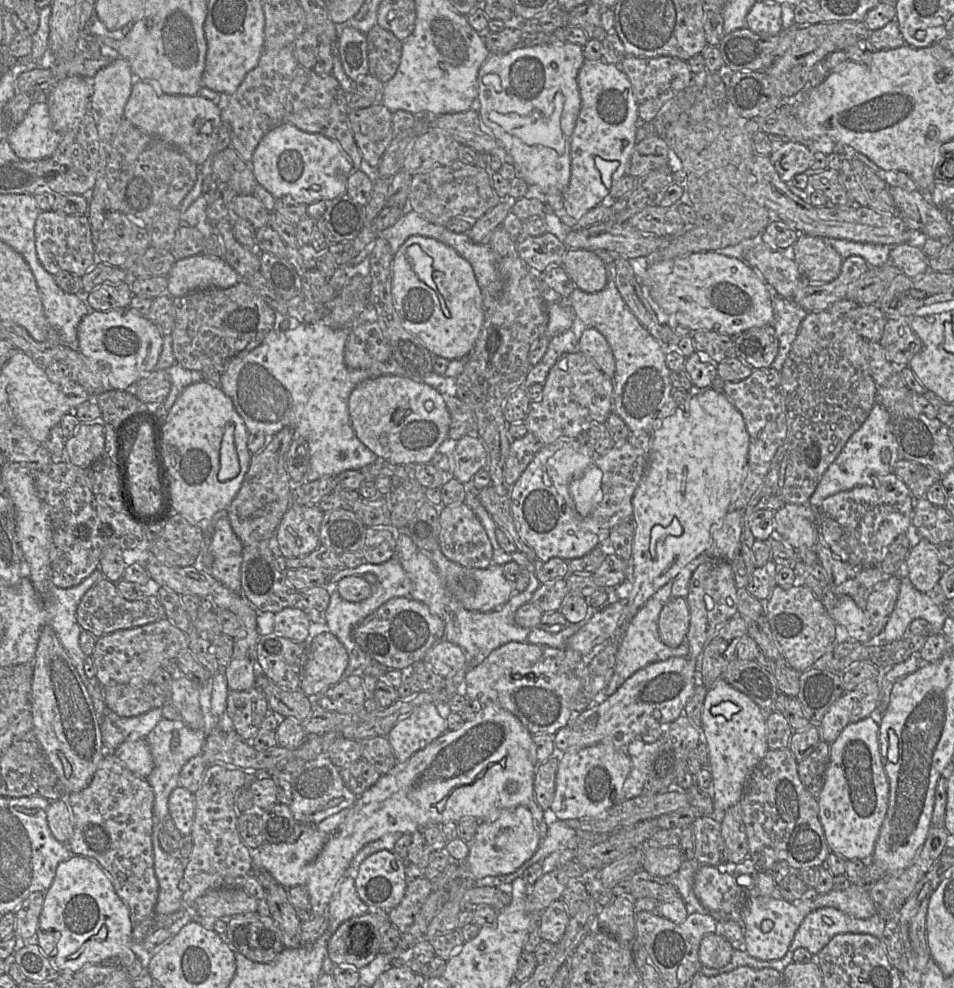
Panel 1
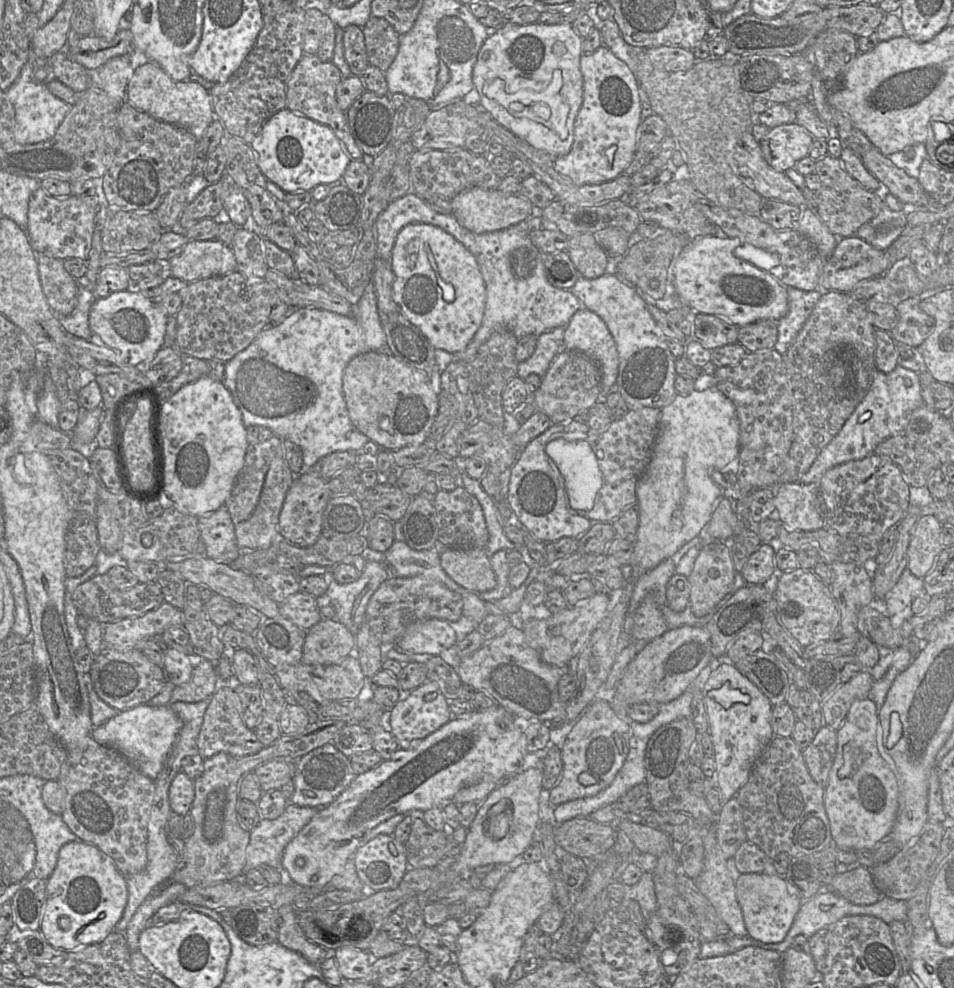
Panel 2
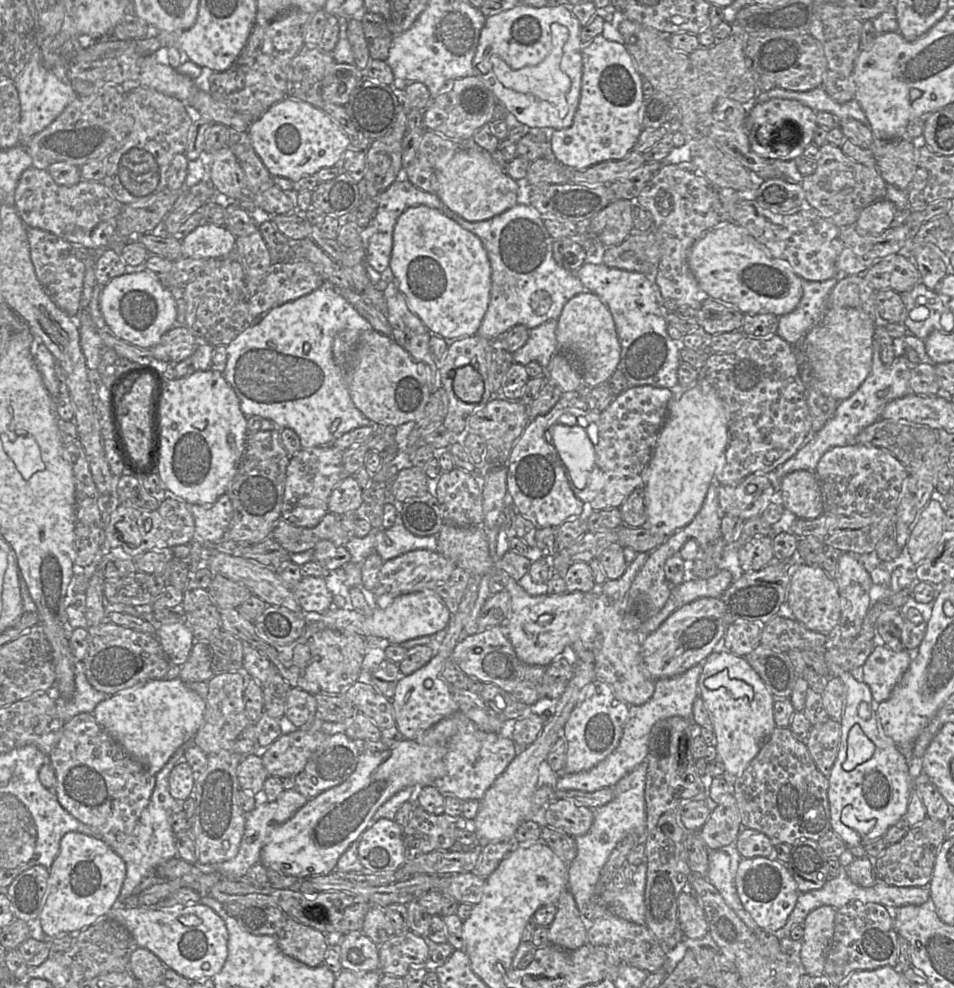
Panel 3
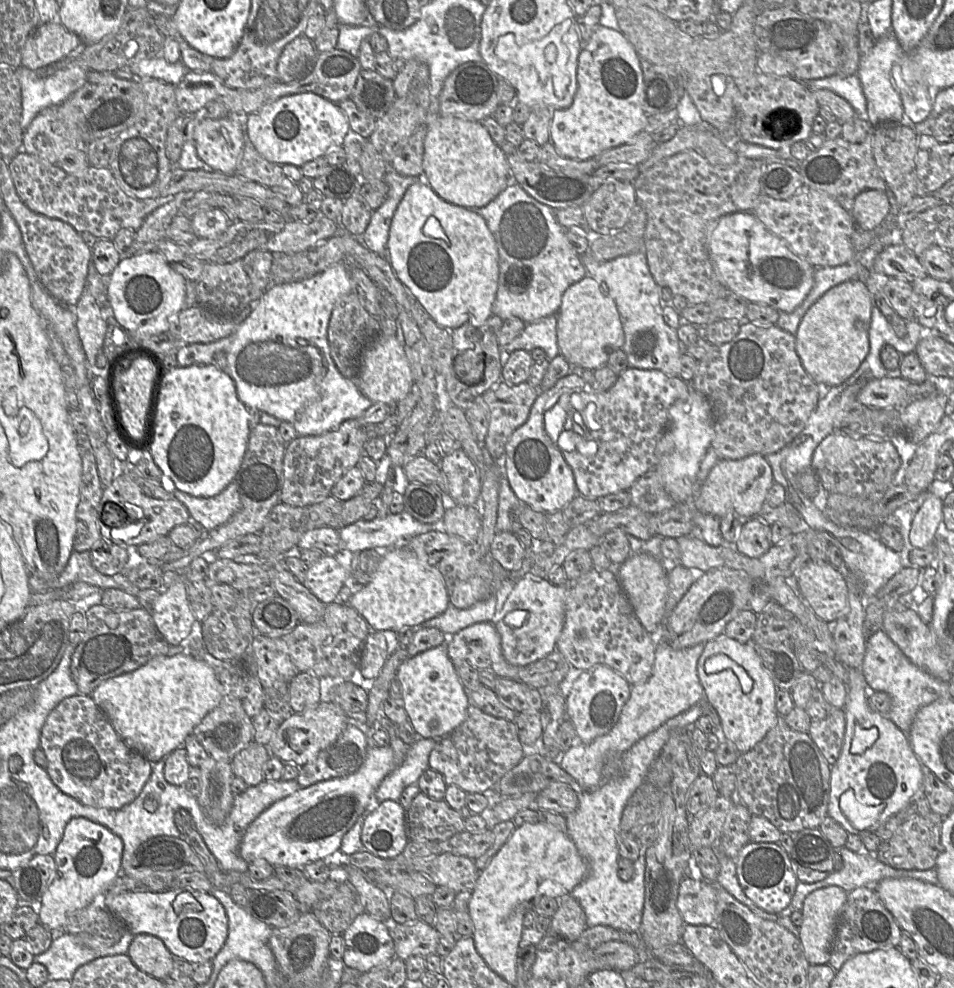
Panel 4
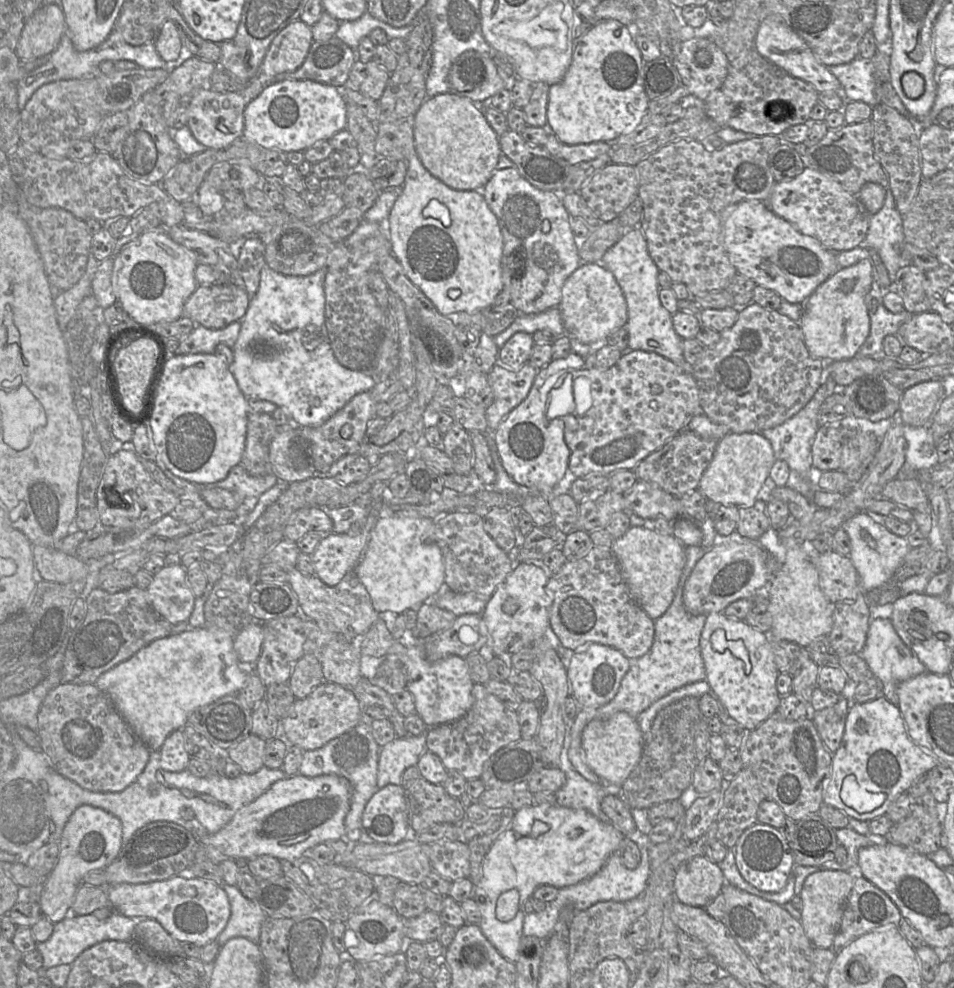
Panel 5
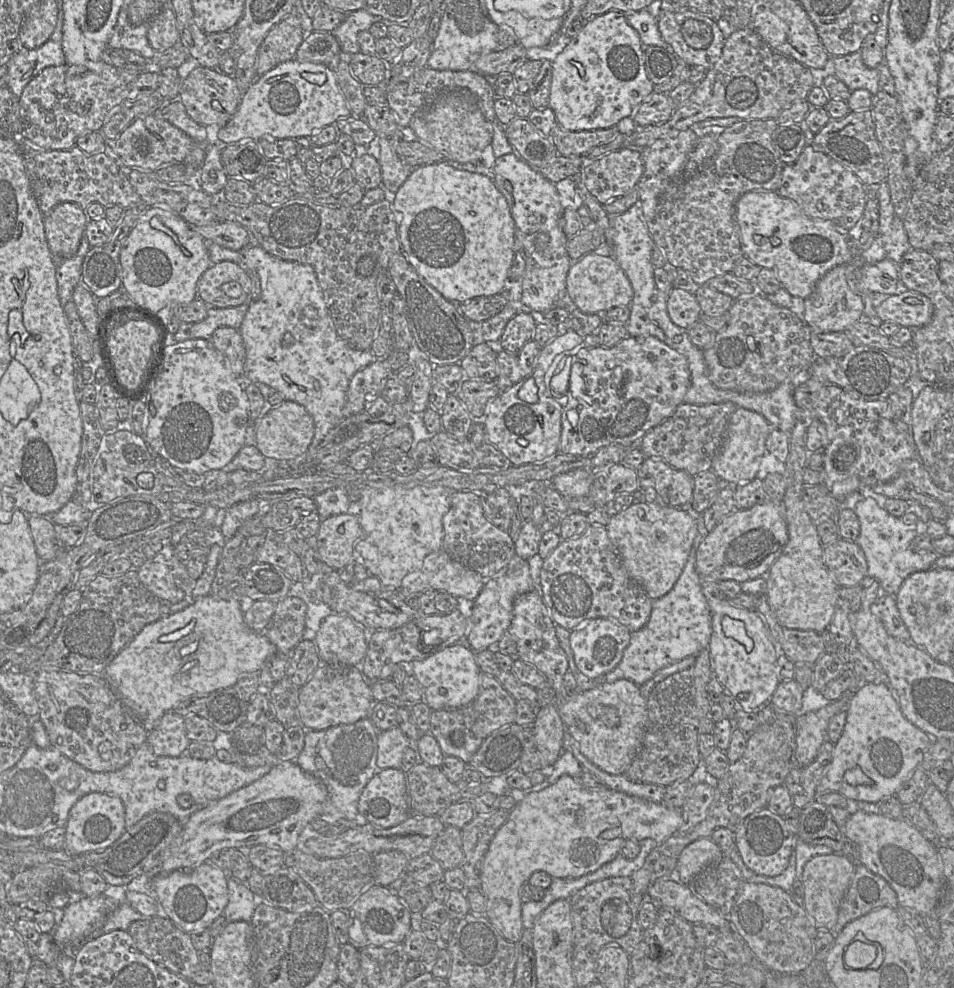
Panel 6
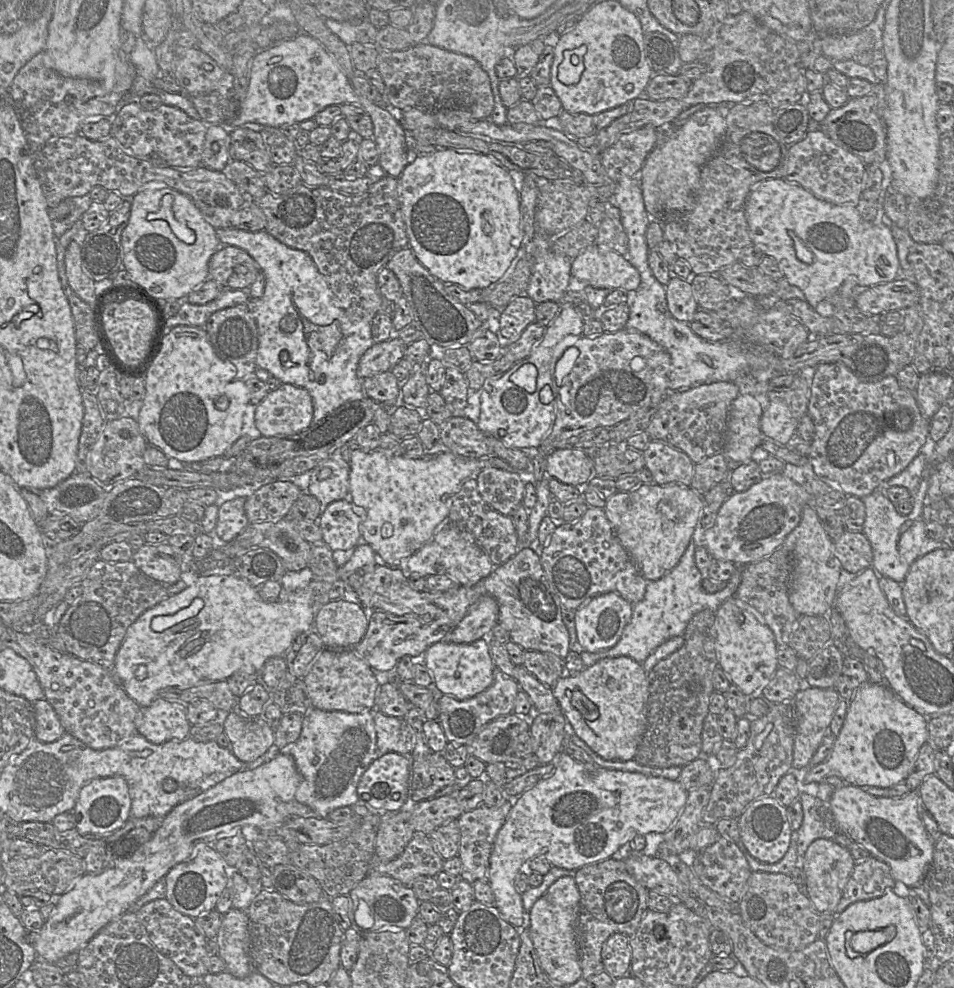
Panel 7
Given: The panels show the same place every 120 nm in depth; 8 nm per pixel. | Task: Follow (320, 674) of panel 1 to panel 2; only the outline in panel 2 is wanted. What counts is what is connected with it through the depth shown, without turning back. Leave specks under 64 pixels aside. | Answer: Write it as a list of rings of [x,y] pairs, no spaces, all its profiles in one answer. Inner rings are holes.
[[[323,619],[306,634],[302,662],[307,665],[340,663],[354,652],[355,636],[336,619]]]

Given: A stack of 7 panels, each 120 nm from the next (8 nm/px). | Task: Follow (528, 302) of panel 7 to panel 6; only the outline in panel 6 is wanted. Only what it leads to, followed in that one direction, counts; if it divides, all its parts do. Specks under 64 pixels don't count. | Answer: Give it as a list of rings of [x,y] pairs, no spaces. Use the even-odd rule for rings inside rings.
[[[526,309],[520,310],[506,324],[500,339],[502,350],[517,354],[523,346],[533,339],[535,331],[534,318]]]

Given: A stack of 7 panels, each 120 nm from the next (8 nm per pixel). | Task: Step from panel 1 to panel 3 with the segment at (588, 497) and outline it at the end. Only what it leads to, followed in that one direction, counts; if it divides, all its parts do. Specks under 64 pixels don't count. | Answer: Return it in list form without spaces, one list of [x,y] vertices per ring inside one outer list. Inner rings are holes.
[[[556,424],[550,428],[551,443],[563,462],[569,484],[584,489],[595,465],[594,447],[580,425]]]

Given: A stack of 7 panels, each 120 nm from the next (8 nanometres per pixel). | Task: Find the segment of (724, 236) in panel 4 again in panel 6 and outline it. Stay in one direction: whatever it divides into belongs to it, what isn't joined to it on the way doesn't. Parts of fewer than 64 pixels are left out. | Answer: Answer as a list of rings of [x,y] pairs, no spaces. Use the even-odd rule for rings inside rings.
[[[754,190],[743,194],[736,204],[736,220],[740,229],[744,257],[761,268],[771,269],[791,296],[805,300],[827,272],[852,261],[848,245],[849,231],[831,220],[806,215],[794,200],[782,197],[776,191]]]

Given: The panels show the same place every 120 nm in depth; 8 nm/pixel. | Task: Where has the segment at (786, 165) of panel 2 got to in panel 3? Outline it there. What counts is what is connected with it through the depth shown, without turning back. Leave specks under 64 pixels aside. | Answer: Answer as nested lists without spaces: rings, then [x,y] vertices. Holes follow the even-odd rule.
[[[771,98],[764,102],[755,101],[749,110],[749,115],[752,118],[752,127],[748,132],[751,148],[760,157],[767,160],[794,160],[794,158],[801,155],[806,147],[812,142],[813,133],[817,127],[816,112],[795,99]],[[788,120],[795,122],[795,133],[800,131],[800,142],[796,147],[786,152],[786,156],[780,156],[777,155],[776,149],[772,148],[776,147],[775,140],[773,139],[773,133],[775,131],[780,131],[781,129],[786,131],[789,130],[786,128],[789,122]]]

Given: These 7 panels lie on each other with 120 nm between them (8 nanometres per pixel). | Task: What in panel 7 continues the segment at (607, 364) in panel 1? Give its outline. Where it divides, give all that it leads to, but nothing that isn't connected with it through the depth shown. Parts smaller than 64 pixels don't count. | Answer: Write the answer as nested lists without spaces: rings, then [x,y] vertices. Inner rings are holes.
[[[595,244],[571,262],[571,277],[595,288],[623,289],[630,294],[641,282],[639,272],[625,256]]]

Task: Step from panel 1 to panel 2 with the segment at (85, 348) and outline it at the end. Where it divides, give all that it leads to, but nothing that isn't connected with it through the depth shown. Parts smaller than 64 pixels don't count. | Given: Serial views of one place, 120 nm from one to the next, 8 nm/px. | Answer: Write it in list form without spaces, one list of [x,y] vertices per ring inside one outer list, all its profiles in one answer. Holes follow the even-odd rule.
[[[124,290],[97,298],[89,312],[90,340],[116,353],[115,365],[138,365],[149,361],[163,347],[168,316],[138,291]]]

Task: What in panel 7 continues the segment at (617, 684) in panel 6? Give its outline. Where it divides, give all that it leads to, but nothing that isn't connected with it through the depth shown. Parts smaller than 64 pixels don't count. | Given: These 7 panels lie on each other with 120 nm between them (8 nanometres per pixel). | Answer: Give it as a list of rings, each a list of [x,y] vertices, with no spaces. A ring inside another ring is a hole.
[[[628,656],[603,658],[576,675],[564,674],[552,687],[576,735],[605,760],[634,759],[647,725],[648,681],[644,667]]]

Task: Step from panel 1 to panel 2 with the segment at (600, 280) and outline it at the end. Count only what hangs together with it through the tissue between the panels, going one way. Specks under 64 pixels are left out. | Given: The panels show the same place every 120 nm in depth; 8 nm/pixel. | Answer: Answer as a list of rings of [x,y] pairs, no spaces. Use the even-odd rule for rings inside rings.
[[[593,234],[573,236],[568,241],[566,251],[580,276],[595,279],[607,272],[608,255]]]

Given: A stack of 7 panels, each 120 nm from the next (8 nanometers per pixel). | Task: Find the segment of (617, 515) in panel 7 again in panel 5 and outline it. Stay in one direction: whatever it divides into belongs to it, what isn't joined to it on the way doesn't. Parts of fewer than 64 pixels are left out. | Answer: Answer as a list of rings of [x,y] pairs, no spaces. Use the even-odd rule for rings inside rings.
[[[631,526],[622,537],[612,540],[611,551],[631,597],[653,621],[665,613],[673,600],[686,561],[685,548],[673,534],[661,534],[644,526]]]

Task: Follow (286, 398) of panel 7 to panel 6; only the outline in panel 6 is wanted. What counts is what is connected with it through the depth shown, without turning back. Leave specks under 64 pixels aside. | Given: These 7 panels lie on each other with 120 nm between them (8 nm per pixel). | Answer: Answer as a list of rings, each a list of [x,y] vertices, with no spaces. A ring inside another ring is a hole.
[[[283,400],[279,405],[270,408],[255,422],[255,444],[265,458],[278,460],[294,459],[303,455],[314,436],[314,423],[311,415],[300,404]]]

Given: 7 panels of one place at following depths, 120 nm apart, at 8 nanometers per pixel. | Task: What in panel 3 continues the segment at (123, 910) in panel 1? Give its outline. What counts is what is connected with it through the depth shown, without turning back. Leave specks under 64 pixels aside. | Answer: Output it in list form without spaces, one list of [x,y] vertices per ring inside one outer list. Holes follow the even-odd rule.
[[[80,832],[66,833],[60,843],[60,851],[49,869],[49,879],[47,892],[44,898],[43,908],[40,913],[40,924],[47,937],[56,937],[60,933],[77,934],[88,926],[94,924],[99,918],[108,918],[106,915],[110,912],[115,902],[118,900],[126,874],[126,866],[123,859],[101,838],[89,836]]]

